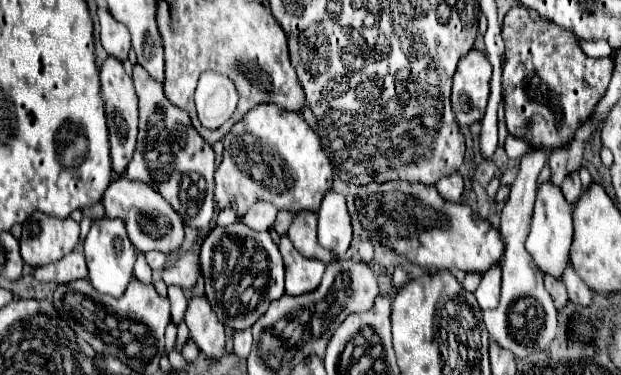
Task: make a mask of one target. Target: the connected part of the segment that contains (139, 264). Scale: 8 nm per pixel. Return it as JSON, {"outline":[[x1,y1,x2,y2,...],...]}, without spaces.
{"outline":[[142,253,136,255,136,265,134,265,134,277,138,277,138,281,146,283,146,285,152,285,152,269,148,267,146,259]]}

